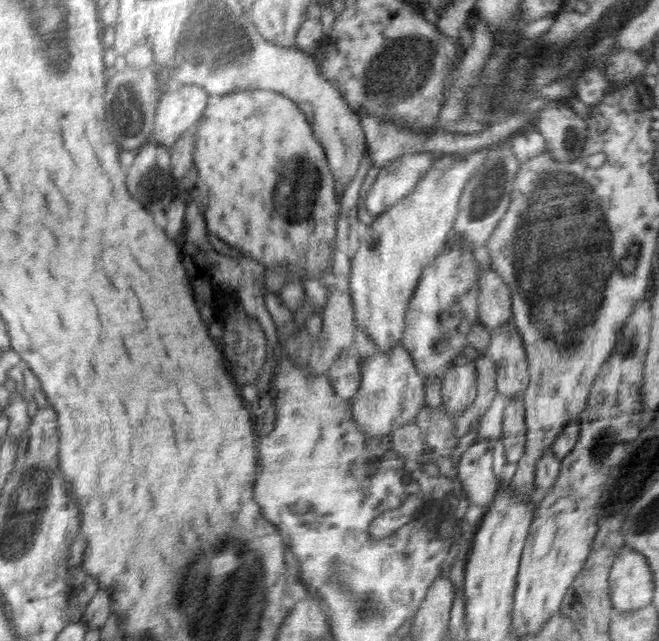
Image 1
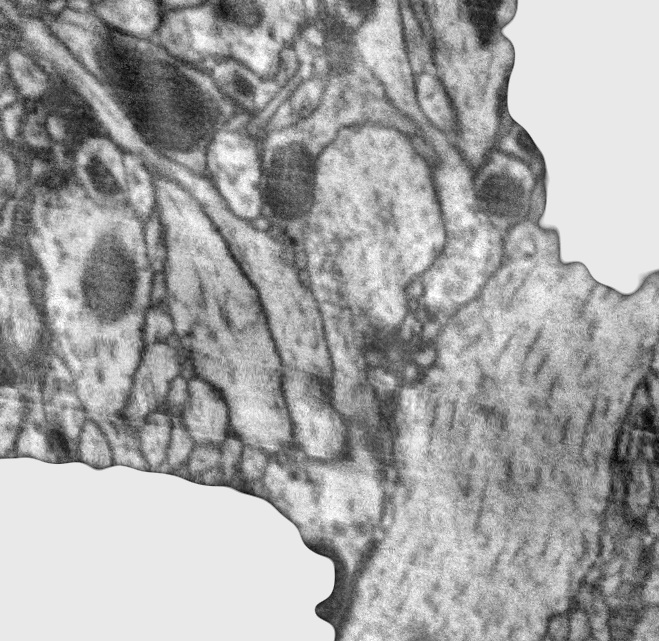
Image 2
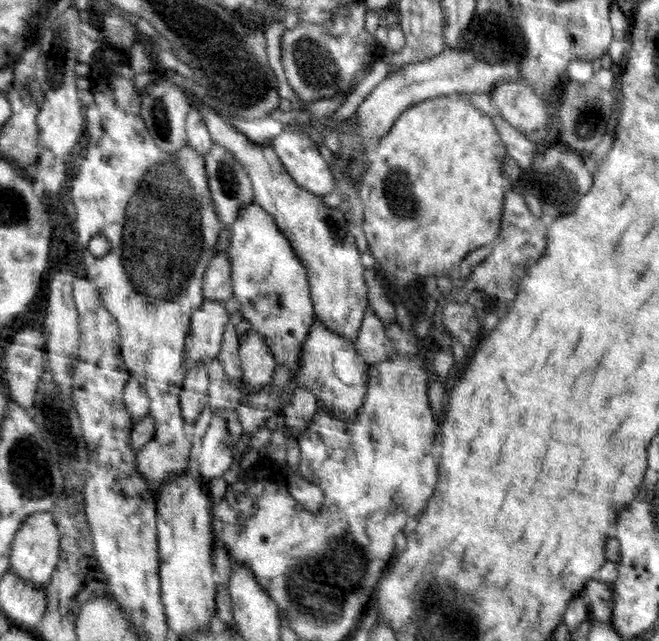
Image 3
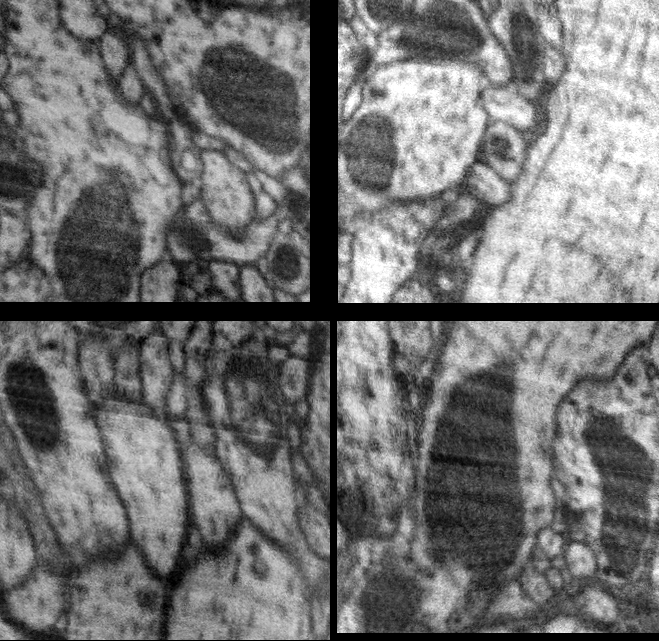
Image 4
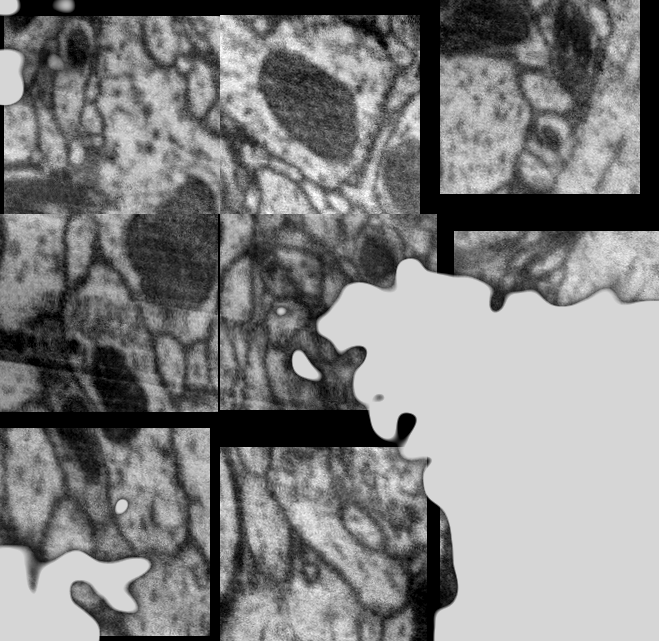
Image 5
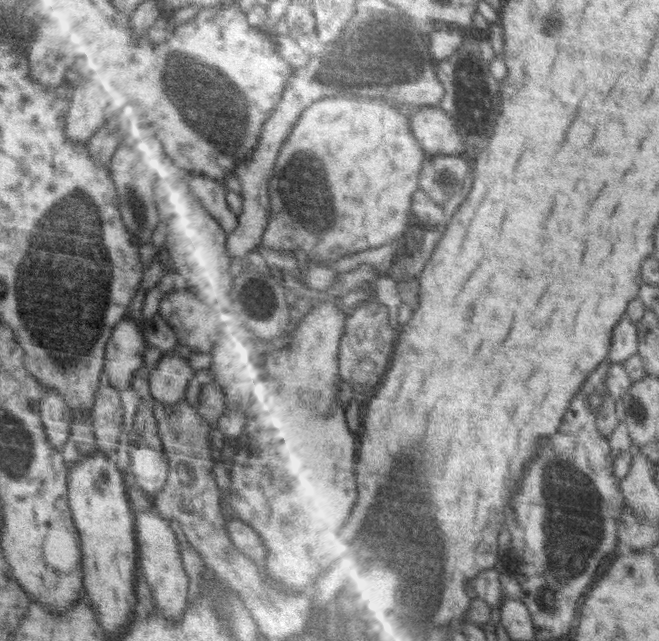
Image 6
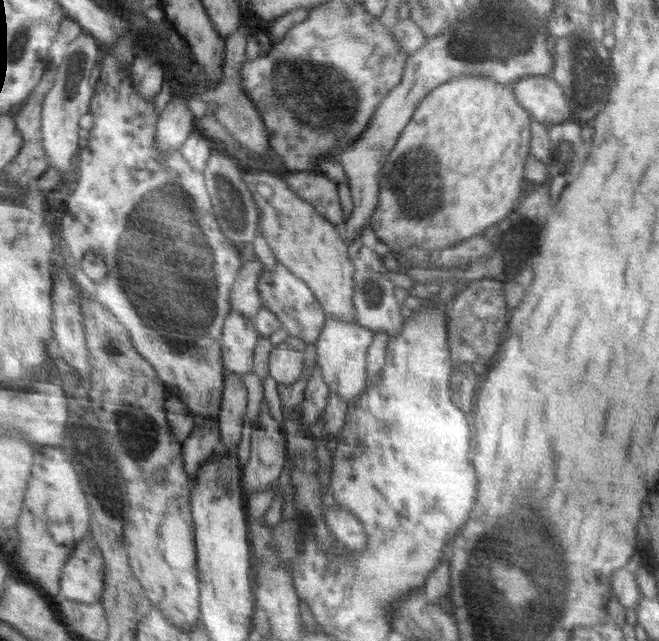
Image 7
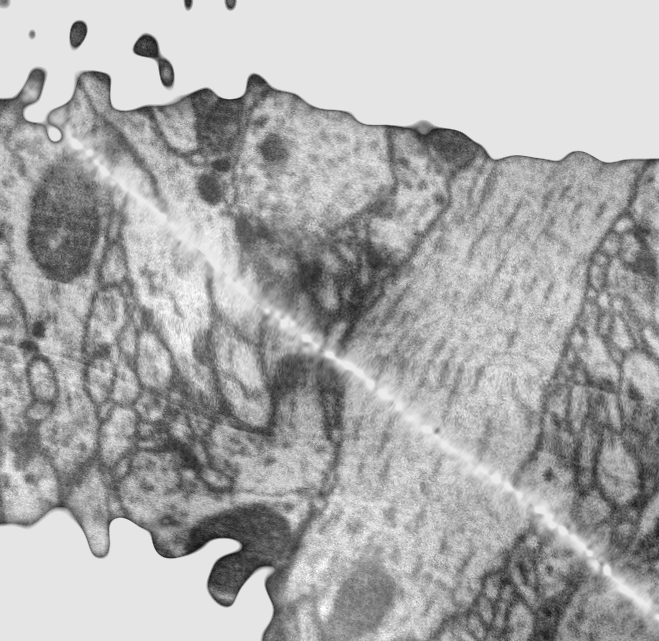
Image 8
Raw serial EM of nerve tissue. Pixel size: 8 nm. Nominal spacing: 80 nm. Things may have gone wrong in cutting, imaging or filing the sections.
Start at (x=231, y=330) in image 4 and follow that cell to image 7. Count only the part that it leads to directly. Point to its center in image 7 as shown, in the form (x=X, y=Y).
(x=285, y=365)

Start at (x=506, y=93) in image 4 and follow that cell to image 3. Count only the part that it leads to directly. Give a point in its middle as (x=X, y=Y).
(x=524, y=111)

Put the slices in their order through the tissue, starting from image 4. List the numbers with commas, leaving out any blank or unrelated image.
4, 5, 6, 7, 1, 3, 8, 2

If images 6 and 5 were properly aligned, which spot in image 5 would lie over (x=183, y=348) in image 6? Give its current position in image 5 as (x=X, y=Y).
(x=295, y=300)

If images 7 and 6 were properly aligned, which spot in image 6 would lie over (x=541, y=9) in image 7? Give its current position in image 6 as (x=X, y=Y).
(x=426, y=37)

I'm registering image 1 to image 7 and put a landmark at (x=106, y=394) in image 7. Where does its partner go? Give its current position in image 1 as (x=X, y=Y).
(x=638, y=404)

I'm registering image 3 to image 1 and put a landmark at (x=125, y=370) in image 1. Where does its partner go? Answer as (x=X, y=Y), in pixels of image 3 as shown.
(x=589, y=370)

